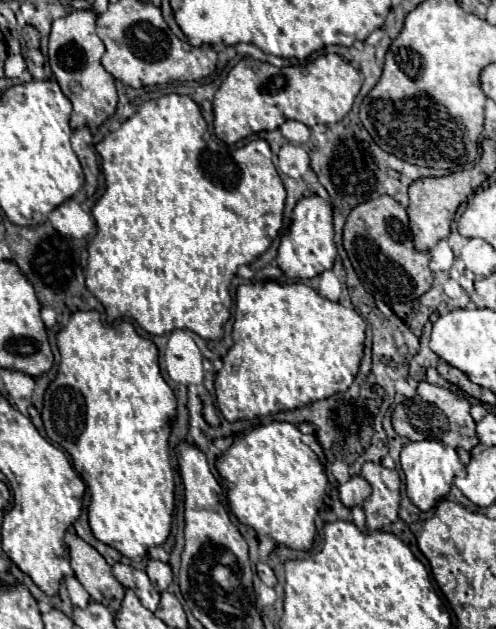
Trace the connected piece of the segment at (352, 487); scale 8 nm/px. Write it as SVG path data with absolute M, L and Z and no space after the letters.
M352 476L348 482L340 484L340 500L346 508L364 506L368 492L372 492L372 488L368 488L368 482L362 476Z

